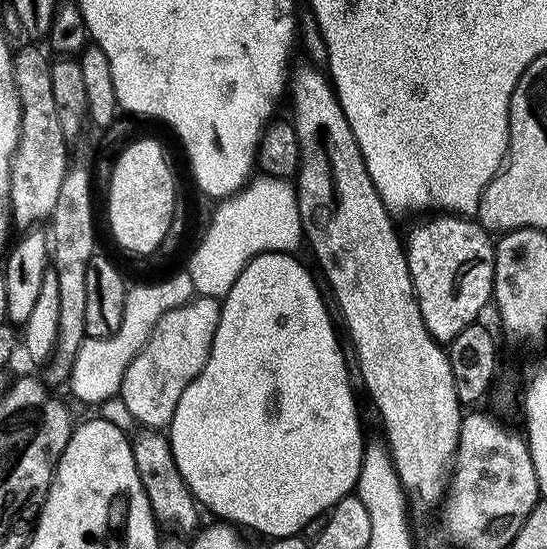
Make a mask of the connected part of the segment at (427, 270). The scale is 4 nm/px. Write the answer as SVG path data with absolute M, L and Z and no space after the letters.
M451 212L432 217L436 218L418 223L406 234L408 267L418 308L430 336L438 343L447 344L462 328L477 321L484 305L493 301L496 247L493 235L471 217Z

